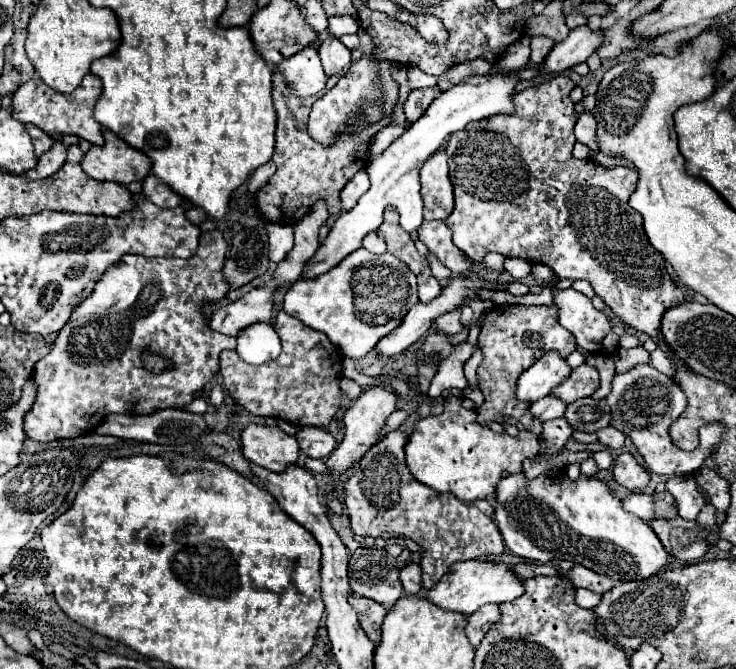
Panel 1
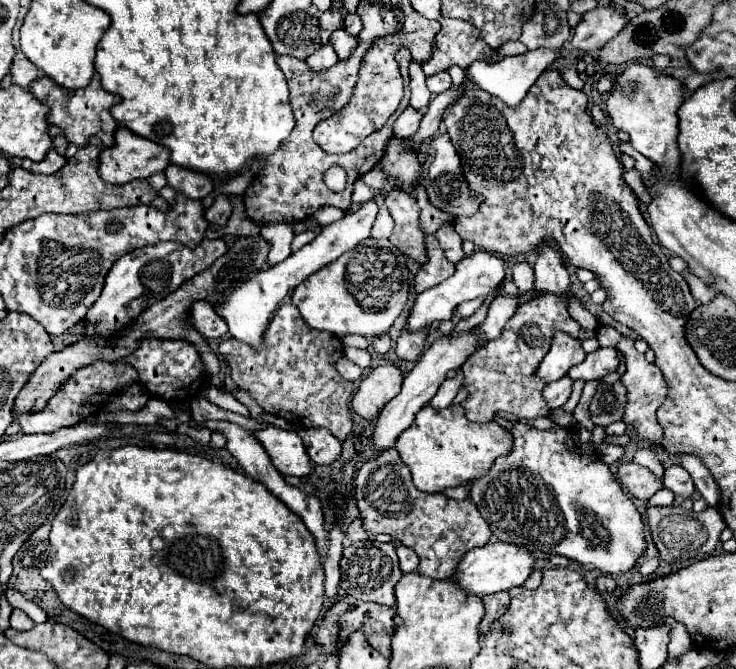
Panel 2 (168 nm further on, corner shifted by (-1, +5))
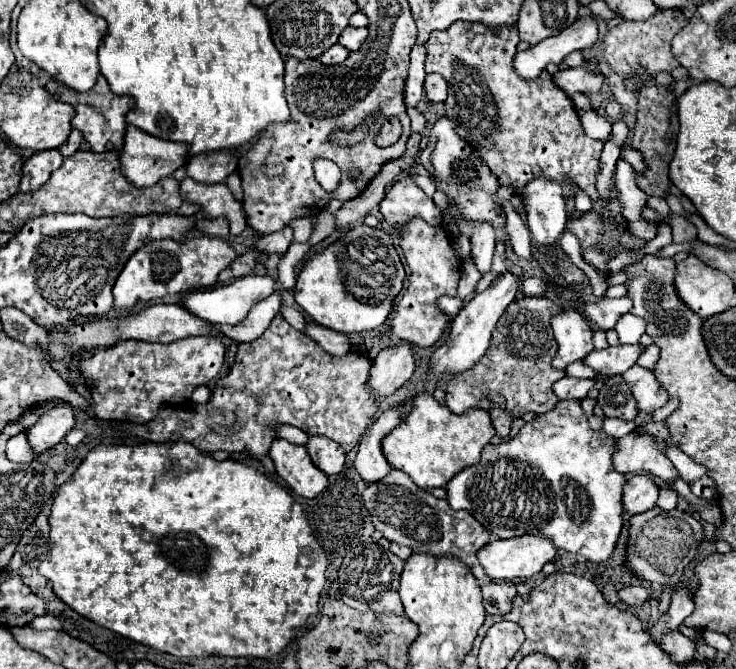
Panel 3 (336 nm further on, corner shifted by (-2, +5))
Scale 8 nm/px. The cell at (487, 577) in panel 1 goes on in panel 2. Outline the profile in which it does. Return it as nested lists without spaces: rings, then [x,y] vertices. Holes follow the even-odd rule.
[[[501,541],[489,543],[489,547],[477,547],[463,555],[457,567],[457,573],[455,573],[455,583],[467,595],[475,595],[475,597],[509,591],[513,587],[521,587],[527,581],[527,577],[533,571],[533,563],[535,563],[533,555],[523,547],[515,547],[515,545],[501,543]]]

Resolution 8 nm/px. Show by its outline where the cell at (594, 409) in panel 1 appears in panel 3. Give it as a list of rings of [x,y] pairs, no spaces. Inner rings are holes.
[[[620,375],[610,377],[604,383],[598,393],[598,405],[604,409],[606,417],[622,417],[626,421],[634,421],[638,415],[636,399]]]

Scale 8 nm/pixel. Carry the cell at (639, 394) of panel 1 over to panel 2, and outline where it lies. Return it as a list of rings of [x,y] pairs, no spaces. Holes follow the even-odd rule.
[[[623,337],[623,341],[617,344],[617,348],[627,357],[627,371],[621,377],[621,383],[627,389],[627,405],[623,411],[623,423],[631,425],[639,433],[639,437],[643,437],[649,445],[663,451],[663,427],[659,425],[655,413],[661,407],[661,403],[665,403],[667,393],[669,393],[665,377],[661,375],[661,369],[655,363],[649,363],[645,355],[639,355],[635,351],[631,337]]]

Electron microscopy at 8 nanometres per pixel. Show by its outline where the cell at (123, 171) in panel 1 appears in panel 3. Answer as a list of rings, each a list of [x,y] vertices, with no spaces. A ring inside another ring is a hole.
[[[128,125],[126,137],[124,137],[124,147],[120,151],[120,163],[122,163],[122,173],[134,183],[136,187],[148,187],[158,183],[164,177],[170,177],[176,169],[184,167],[188,159],[188,147],[184,143],[170,143],[162,141],[154,135],[146,135],[142,129]]]

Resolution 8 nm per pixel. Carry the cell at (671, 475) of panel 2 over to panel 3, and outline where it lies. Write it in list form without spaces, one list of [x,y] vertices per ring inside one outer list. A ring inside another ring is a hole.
[[[628,433],[618,443],[618,453],[614,455],[614,469],[618,473],[640,473],[648,471],[660,481],[674,481],[678,477],[676,467],[660,451],[658,443],[650,435]]]

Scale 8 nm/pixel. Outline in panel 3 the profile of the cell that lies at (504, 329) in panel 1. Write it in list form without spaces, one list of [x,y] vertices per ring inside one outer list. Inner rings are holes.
[[[518,297],[514,299],[514,303],[510,303],[504,311],[504,315],[500,317],[500,321],[494,327],[494,335],[490,339],[490,347],[486,351],[486,355],[472,367],[472,371],[466,371],[466,375],[454,375],[454,379],[448,381],[446,387],[446,405],[450,411],[454,413],[464,413],[470,407],[478,407],[480,399],[488,399],[486,391],[496,391],[506,399],[506,409],[500,409],[498,405],[492,405],[490,417],[494,421],[496,433],[500,437],[506,437],[510,433],[510,423],[514,417],[520,417],[522,413],[546,413],[550,411],[556,403],[558,397],[552,391],[552,383],[556,383],[558,379],[562,379],[566,375],[564,369],[554,369],[552,367],[552,359],[556,355],[556,339],[552,335],[552,327],[550,327],[550,319],[560,311],[562,307],[548,299],[548,297]]]

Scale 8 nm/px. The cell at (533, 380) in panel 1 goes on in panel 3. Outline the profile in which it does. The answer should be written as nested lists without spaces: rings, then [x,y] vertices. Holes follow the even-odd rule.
[[[564,307],[552,317],[552,329],[558,343],[558,355],[552,365],[558,369],[568,367],[570,363],[584,359],[592,347],[592,323],[582,317],[578,309]]]

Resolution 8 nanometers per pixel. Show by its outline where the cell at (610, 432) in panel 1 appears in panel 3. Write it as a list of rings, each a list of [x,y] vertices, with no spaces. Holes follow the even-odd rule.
[[[604,417],[604,433],[610,435],[610,437],[616,437],[620,439],[622,435],[630,433],[636,429],[636,423],[634,421],[624,421],[624,419],[612,419],[612,417]]]

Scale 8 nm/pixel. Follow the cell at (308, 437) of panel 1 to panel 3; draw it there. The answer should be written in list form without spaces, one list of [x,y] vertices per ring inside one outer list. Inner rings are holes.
[[[310,437],[308,439],[308,455],[312,459],[312,463],[324,471],[326,475],[338,475],[344,469],[346,463],[346,453],[344,449],[336,443],[330,441],[328,437]]]

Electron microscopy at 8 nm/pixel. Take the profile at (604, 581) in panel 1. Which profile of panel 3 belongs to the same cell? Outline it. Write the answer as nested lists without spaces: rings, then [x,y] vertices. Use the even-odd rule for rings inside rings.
[[[624,587],[618,591],[618,597],[628,605],[642,605],[650,599],[650,593],[644,587]]]

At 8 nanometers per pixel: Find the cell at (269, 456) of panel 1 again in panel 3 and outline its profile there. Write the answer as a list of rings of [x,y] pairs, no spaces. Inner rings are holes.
[[[276,439],[270,447],[270,457],[276,465],[276,473],[304,499],[318,497],[326,485],[328,477],[314,467],[306,447],[292,445],[286,439]]]

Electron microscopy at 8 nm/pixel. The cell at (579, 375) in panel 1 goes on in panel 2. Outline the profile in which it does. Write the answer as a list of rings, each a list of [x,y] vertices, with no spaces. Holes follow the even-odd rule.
[[[599,347],[597,351],[589,353],[585,357],[583,363],[575,365],[567,377],[571,377],[573,381],[581,379],[581,381],[591,381],[591,379],[603,379],[607,373],[613,373],[619,365],[619,357],[617,357],[617,349],[603,349]]]

